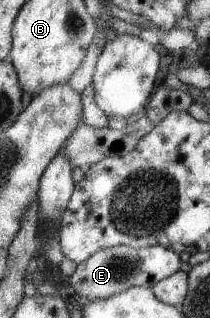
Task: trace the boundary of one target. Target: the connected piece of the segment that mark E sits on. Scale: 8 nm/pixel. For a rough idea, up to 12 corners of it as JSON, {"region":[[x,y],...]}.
{"region":[[114,246],[77,263],[72,288],[104,300],[180,270],[175,250]]}

